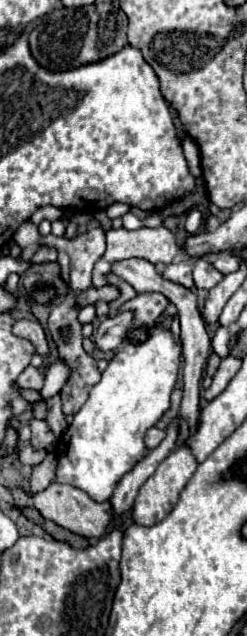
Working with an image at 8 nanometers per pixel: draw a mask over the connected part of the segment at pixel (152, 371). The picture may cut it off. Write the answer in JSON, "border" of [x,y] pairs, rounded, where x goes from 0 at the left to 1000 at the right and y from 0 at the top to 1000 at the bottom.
{"border":[[[660,511],[603,514],[595,533],[571,539],[514,536],[441,568],[409,599],[368,612],[352,634],[247,686],[223,756],[344,772],[377,788],[433,788],[474,756],[595,715],[579,697],[587,678],[684,643],[725,574],[733,542]]]}

